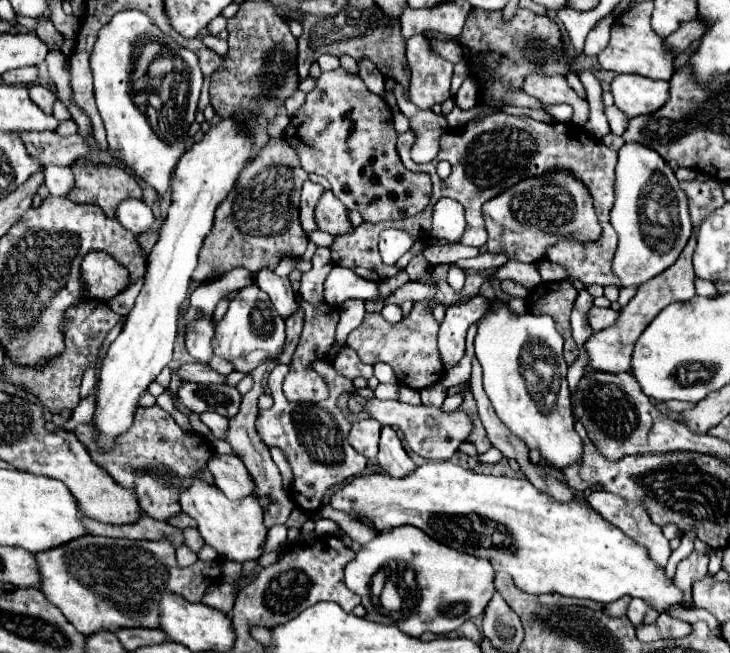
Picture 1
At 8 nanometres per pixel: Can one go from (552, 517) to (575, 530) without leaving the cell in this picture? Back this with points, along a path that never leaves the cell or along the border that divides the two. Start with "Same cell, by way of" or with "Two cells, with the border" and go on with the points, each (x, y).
Same cell, by way of (563, 520)

